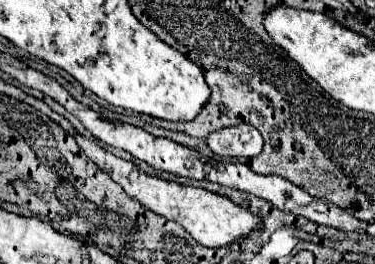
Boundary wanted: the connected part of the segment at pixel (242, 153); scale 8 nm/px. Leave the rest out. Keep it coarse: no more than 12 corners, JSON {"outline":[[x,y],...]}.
{"outline":[[241,123],[211,133],[221,157],[255,157],[263,137]]}

